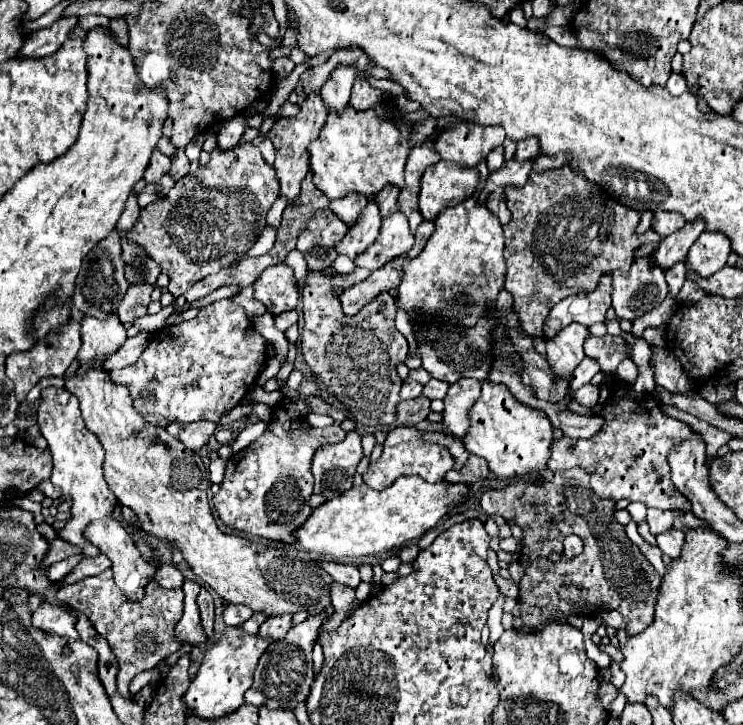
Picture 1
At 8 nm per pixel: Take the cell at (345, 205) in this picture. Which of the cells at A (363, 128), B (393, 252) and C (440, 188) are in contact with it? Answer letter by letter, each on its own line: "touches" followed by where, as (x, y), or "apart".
A: touches (355, 193)
B: apart
C: apart

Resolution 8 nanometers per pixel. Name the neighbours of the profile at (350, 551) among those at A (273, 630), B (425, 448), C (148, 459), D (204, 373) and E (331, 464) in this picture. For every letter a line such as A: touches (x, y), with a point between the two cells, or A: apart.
A: apart
B: touches (399, 477)
C: touches (304, 549)
D: apart
E: touches (341, 493)

